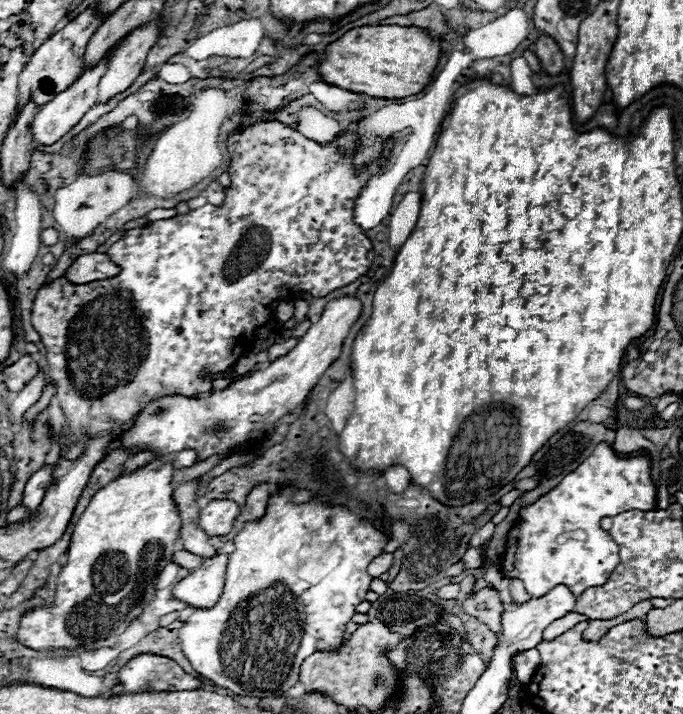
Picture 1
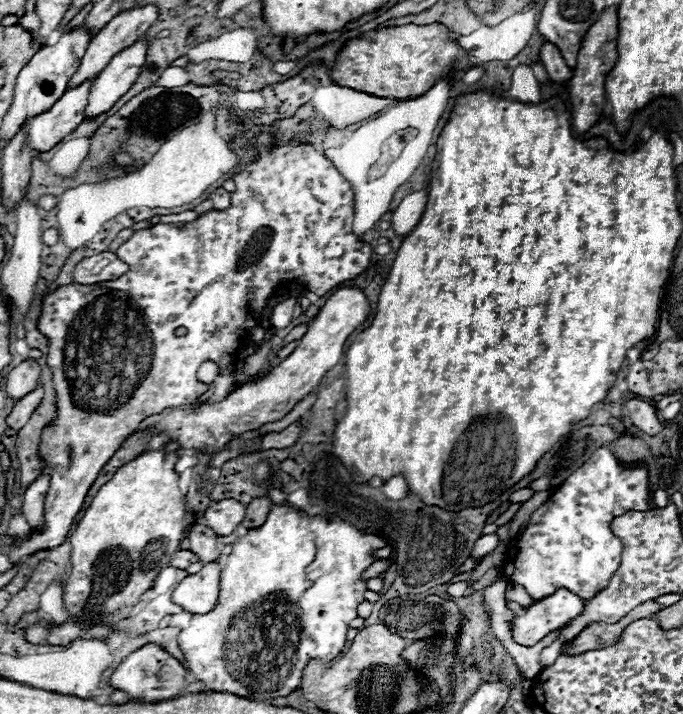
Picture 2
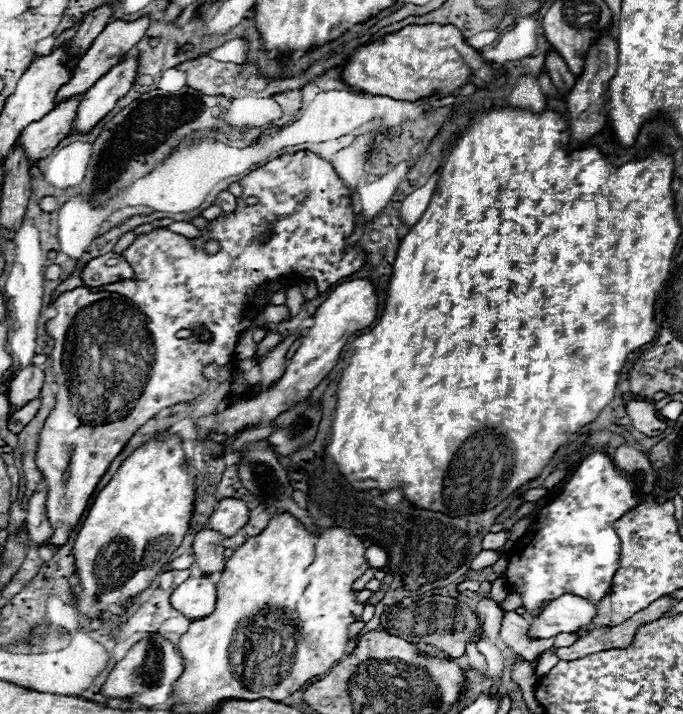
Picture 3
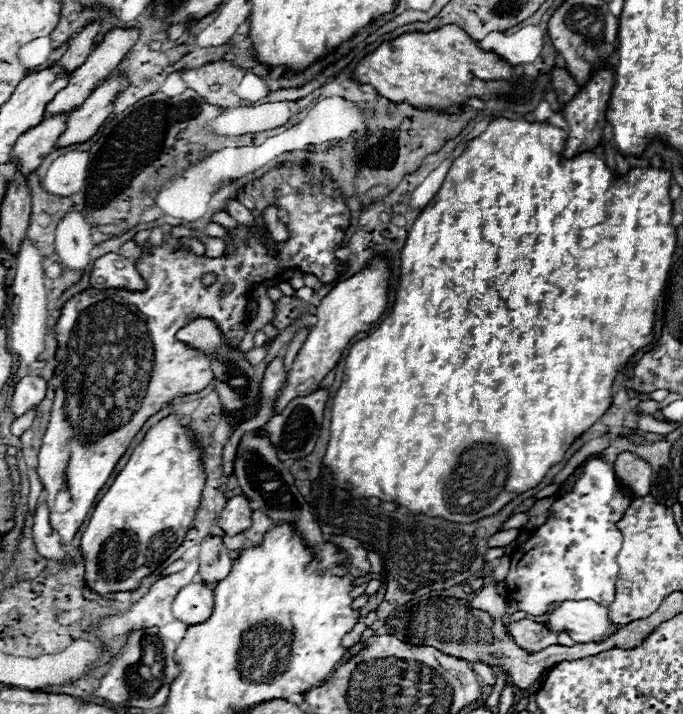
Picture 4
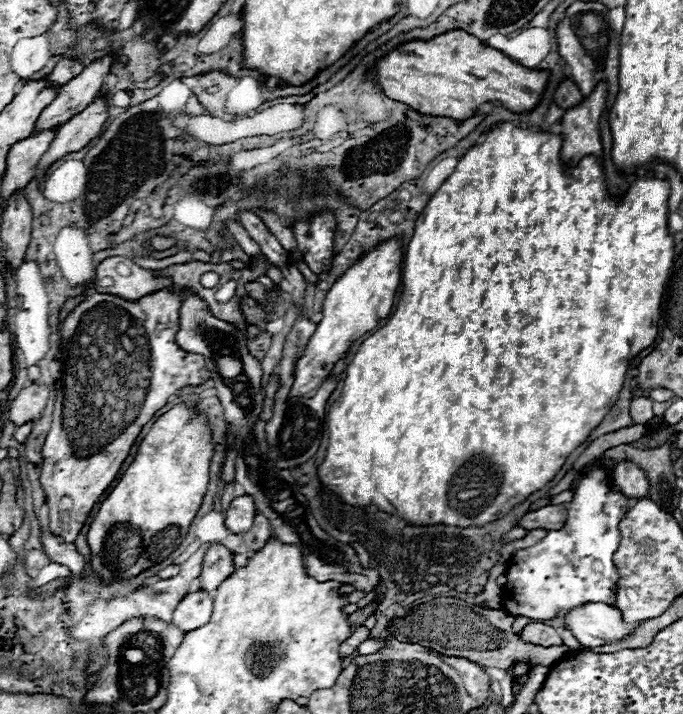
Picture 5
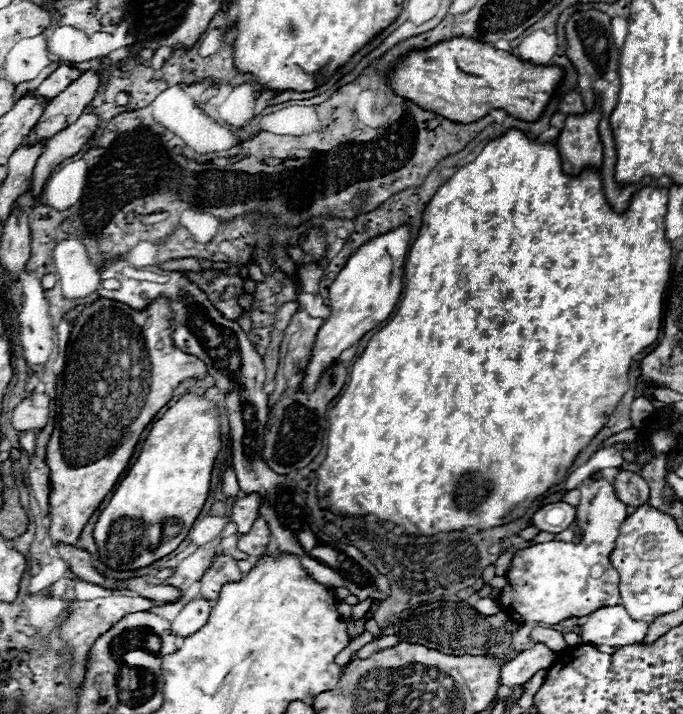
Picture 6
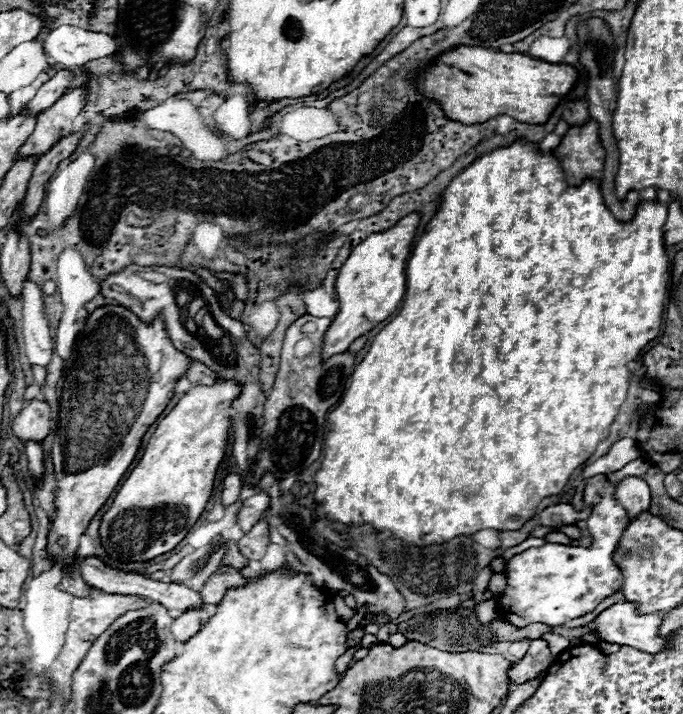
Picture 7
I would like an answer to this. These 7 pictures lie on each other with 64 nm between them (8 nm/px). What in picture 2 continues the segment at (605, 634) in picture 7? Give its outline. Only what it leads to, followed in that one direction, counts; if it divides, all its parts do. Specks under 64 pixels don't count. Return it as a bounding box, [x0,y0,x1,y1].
[512,588,584,646]

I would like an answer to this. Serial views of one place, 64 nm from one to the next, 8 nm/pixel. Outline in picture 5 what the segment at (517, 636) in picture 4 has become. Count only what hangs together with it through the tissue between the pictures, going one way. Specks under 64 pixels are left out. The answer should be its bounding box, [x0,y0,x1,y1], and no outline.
[520,622,562,646]

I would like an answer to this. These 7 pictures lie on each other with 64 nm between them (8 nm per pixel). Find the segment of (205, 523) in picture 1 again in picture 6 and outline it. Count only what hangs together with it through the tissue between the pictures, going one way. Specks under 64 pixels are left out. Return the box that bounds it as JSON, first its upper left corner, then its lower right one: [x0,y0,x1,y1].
[230,494,260,534]

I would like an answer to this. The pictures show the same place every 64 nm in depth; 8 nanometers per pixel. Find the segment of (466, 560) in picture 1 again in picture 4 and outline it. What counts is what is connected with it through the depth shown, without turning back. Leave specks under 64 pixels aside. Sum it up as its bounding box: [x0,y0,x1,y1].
[488,530,518,548]

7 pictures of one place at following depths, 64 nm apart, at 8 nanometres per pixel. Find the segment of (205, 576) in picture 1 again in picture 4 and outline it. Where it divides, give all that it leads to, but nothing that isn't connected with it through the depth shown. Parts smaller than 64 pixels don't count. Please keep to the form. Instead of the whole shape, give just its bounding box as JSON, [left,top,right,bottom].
[172,582,214,626]

